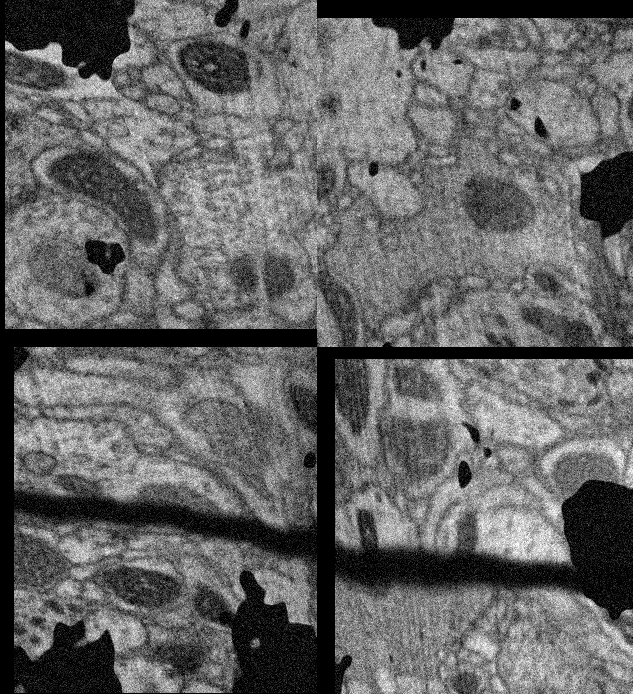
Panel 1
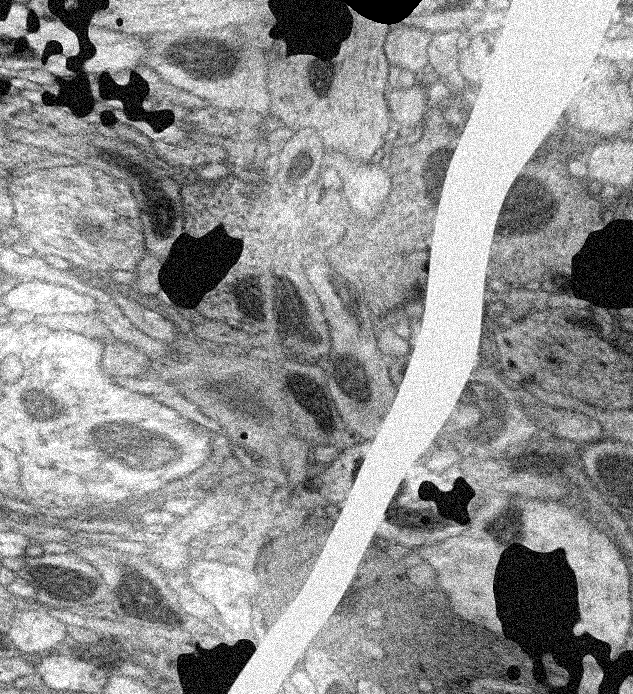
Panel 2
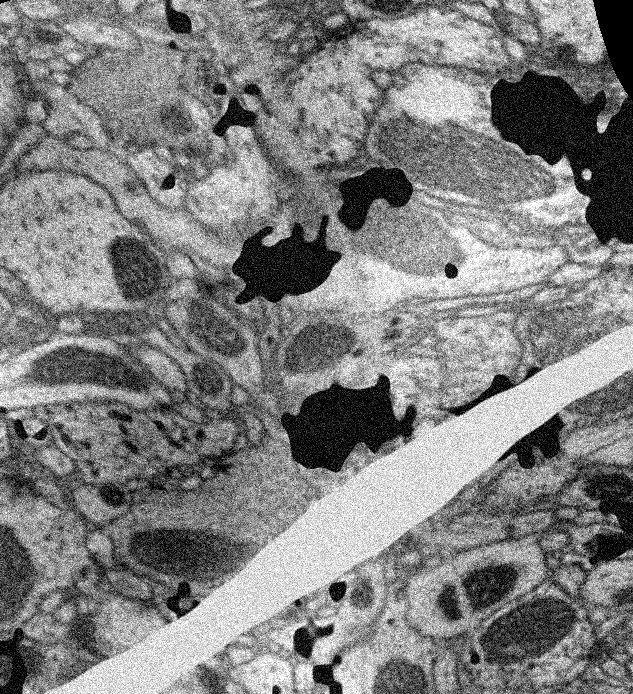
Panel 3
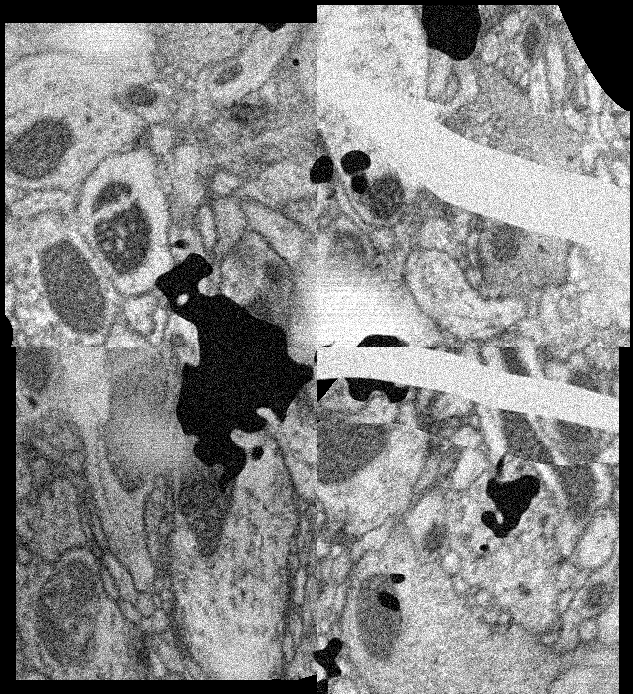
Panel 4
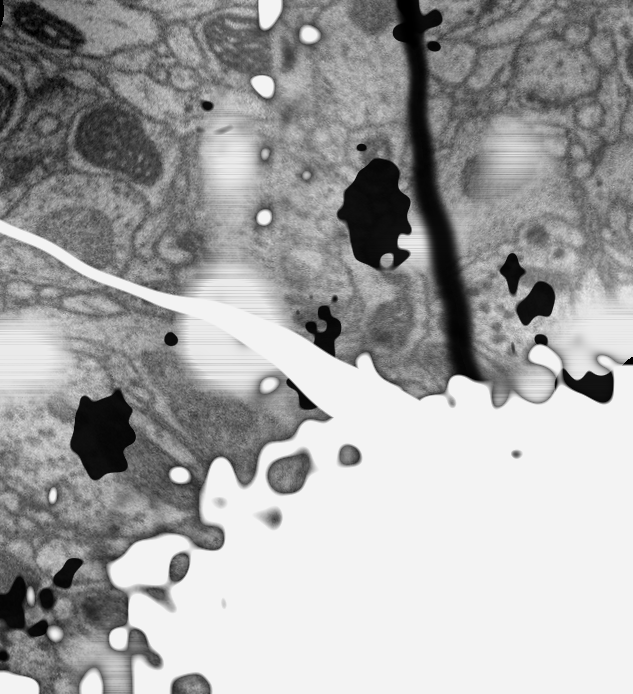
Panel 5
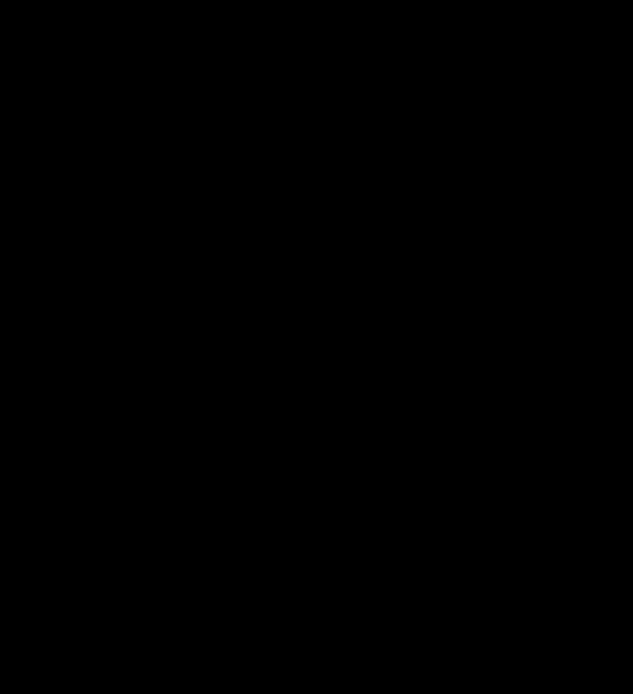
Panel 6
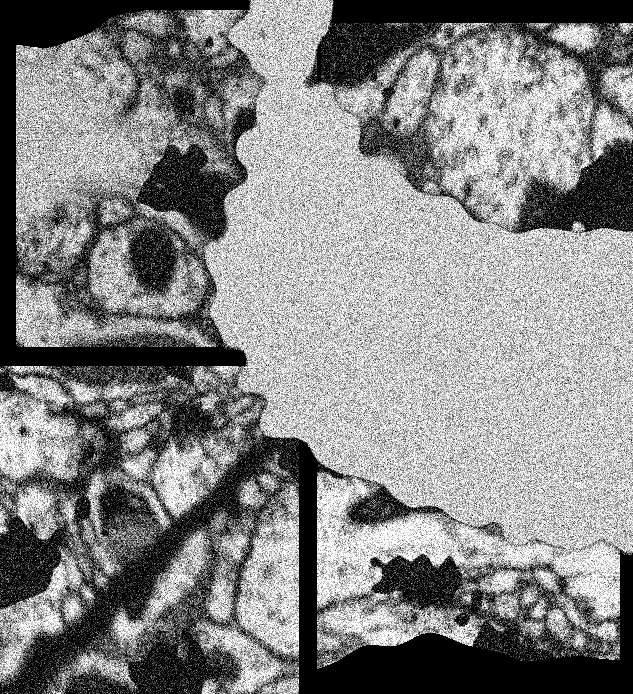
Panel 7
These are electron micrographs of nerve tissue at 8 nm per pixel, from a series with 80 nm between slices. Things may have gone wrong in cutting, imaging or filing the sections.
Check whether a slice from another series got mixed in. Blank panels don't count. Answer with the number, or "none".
7

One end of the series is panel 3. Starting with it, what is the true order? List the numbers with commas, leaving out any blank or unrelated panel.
3, 4, 5, 1, 2

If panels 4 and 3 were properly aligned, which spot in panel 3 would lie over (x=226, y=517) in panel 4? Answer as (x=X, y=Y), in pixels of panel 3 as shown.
(x=509, y=154)

